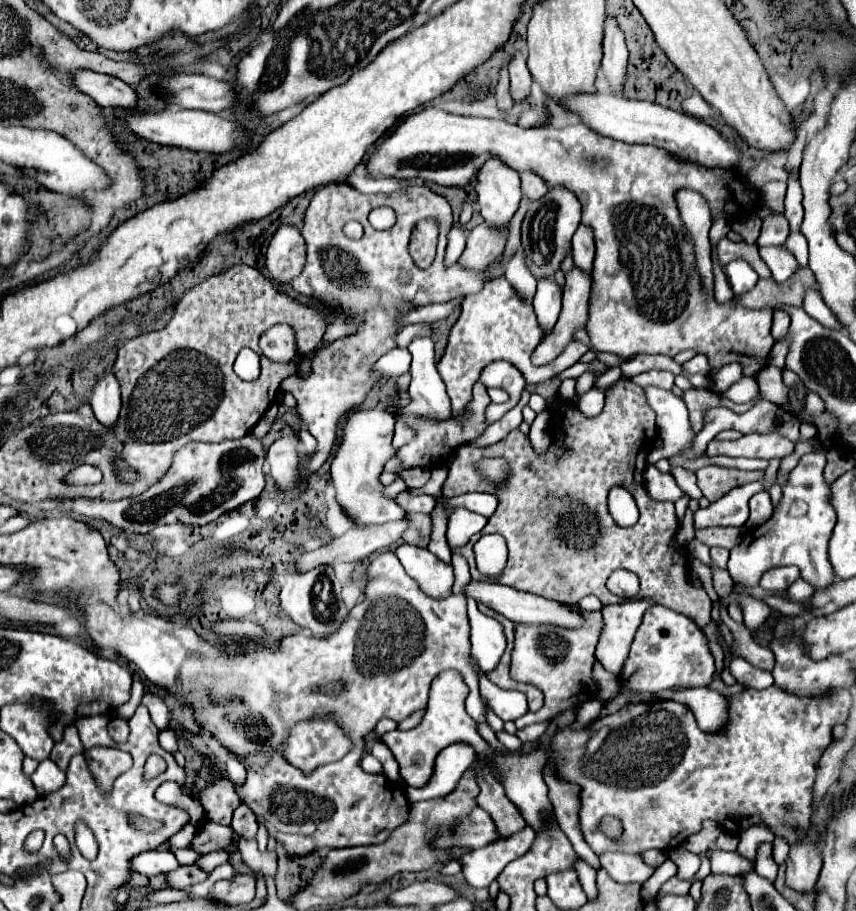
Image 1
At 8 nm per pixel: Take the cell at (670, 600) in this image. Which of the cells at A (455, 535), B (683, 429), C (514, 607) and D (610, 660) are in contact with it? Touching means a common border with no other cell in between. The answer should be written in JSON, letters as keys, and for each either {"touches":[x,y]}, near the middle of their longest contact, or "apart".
{"A":{"touches":[484,526]},"B":{"touches":[652,410]},"C":{"touches":[516,588]},"D":{"touches":[645,599]}}

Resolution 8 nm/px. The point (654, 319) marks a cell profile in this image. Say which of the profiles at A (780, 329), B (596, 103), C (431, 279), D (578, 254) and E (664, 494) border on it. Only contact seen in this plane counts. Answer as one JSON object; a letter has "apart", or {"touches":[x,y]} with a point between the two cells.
{"A":{"touches":[771,327]},"B":{"touches":[659,147]},"C":{"touches":[419,181]},"D":{"touches":[594,244]},"E":"apart"}

